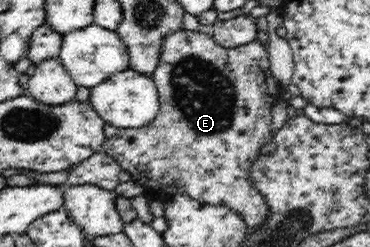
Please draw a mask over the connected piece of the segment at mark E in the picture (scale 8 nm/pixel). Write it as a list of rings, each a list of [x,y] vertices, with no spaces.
[[[178,31],[166,36],[158,66],[153,72],[161,102],[160,114],[146,126],[120,128],[102,145],[118,164],[142,185],[150,201],[166,204],[178,195],[186,195],[203,205],[228,207],[236,211],[249,228],[258,228],[266,220],[266,201],[249,180],[250,164],[259,150],[273,140],[272,107],[282,99],[282,86],[275,79],[269,59],[269,44],[258,39],[245,46],[227,50],[219,46],[210,31]]]

